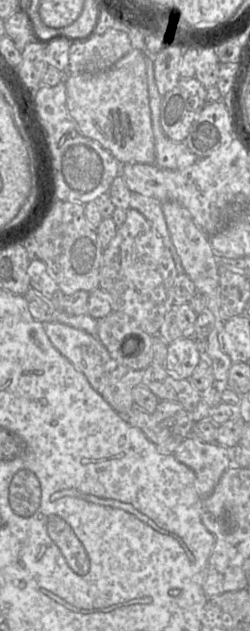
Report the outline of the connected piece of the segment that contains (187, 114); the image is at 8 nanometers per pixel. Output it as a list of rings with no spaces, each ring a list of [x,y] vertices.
[[[180,78],[177,85],[162,96],[160,125],[164,134],[183,142],[193,122],[206,104],[207,88],[193,78]]]

